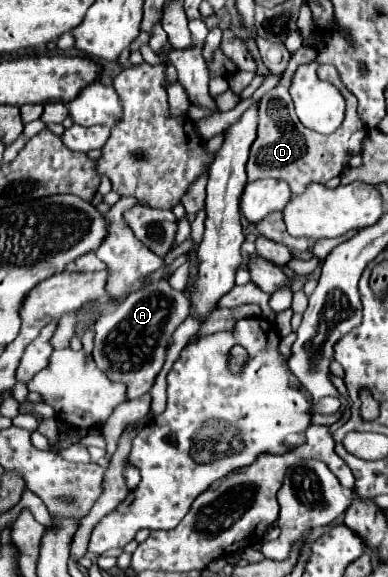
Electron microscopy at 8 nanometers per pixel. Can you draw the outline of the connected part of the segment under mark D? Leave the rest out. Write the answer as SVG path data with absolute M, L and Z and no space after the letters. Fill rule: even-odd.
M300 47L292 55L286 71L282 73L280 85L274 87L272 91L268 91L260 99L258 137L252 143L250 159L246 165L248 181L256 181L262 177L284 179L288 183L288 187L292 189L292 193L302 193L302 189L308 183L326 183L332 177L338 177L348 167L348 161L362 151L362 141L368 131L356 113L356 99L352 95L350 95L350 103L346 103L346 117L332 135L318 135L318 133L306 129L294 113L294 105L292 105L292 97L290 97L292 77L300 65L314 61L316 57L318 57L318 51L314 47Z

